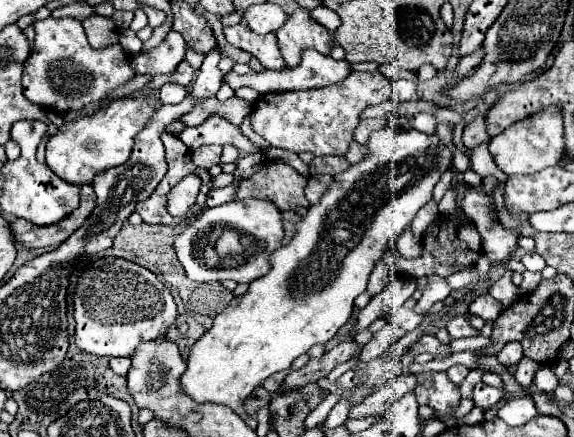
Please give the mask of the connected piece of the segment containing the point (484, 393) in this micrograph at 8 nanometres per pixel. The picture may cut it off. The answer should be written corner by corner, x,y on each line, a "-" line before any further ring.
479,383
473,391
473,401
477,407
481,409
491,409
493,405
497,405
501,399
505,397
505,393
501,389
495,389
495,387
489,387
485,383

